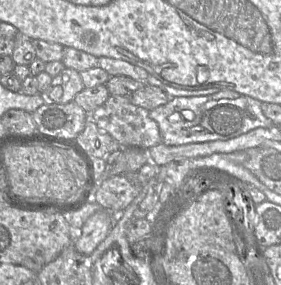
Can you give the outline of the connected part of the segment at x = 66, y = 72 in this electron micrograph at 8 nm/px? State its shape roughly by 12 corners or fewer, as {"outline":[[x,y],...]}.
{"outline":[[65,68],[41,94],[45,104],[66,104],[84,89],[80,73]]}

